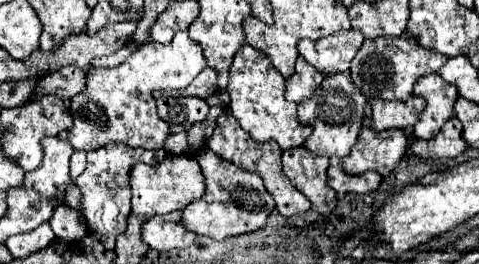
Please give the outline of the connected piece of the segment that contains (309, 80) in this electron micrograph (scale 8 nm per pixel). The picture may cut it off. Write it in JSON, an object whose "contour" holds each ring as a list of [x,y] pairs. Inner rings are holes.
{"contour":[[[297,57],[297,67],[291,77],[285,79],[285,99],[291,103],[301,103],[317,85],[321,85],[323,73],[309,65],[303,57]]]}

